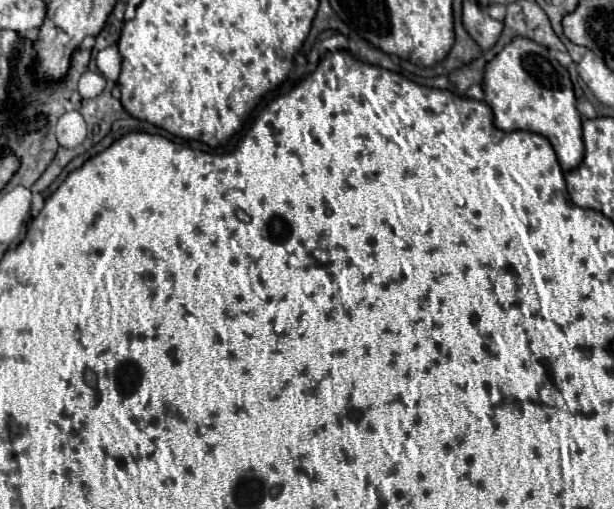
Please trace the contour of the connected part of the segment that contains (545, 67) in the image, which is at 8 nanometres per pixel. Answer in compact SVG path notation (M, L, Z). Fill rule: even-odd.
M515 37L485 67L485 103L493 109L495 127L503 131L531 131L549 139L557 153L561 169L567 173L583 161L581 115L569 71L553 57L553 53L535 41Z

